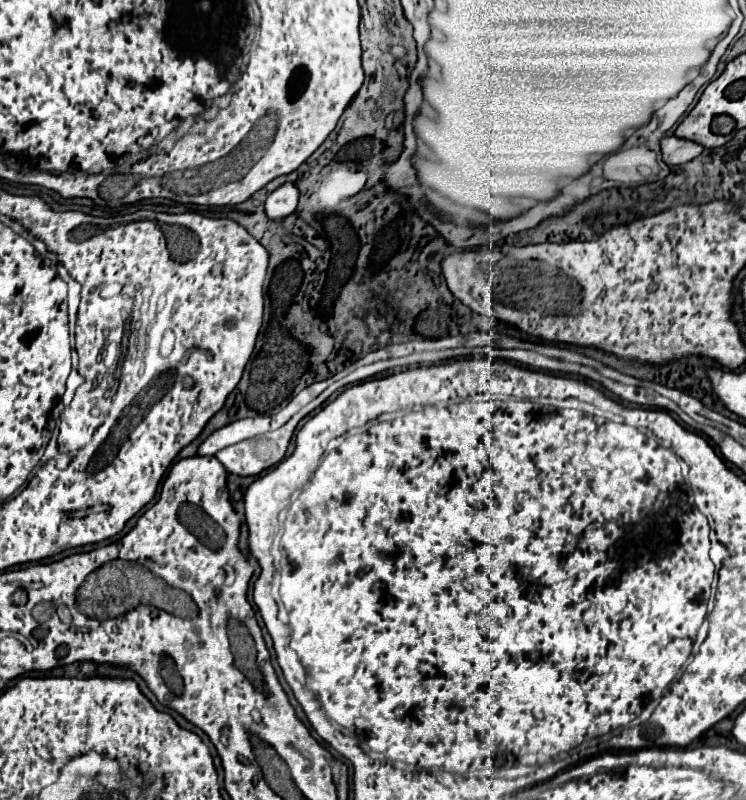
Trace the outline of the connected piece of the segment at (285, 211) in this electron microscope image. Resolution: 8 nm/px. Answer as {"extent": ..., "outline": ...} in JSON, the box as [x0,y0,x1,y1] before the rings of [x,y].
{"extent":[266,182,298,220],"outline":[[[286,182],[278,186],[272,194],[266,198],[266,214],[272,220],[282,220],[284,216],[292,214],[298,204],[298,186],[294,182]]]}

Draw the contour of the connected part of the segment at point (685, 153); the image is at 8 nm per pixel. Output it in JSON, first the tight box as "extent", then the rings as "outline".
{"extent":[660,136,704,166],"outline":[[[664,136],[660,140],[660,146],[662,146],[662,160],[668,166],[690,162],[692,158],[696,158],[704,150],[704,146],[700,146],[692,140],[676,138],[676,136]]]}

